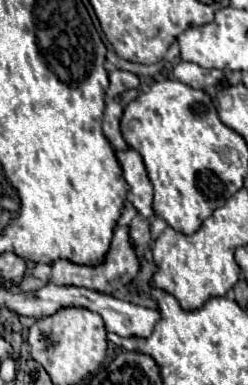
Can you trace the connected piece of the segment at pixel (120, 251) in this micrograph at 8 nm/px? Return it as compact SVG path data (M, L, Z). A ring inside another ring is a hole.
M116 227L114 229L114 237L112 237L112 245L104 257L102 263L98 265L78 265L66 259L56 259L50 263L52 267L52 275L50 275L50 283L54 285L76 285L76 287L86 287L86 289L94 289L100 293L114 293L120 287L128 285L136 273L138 273L138 257L134 253L134 249L130 247L128 241L128 229L126 227Z

